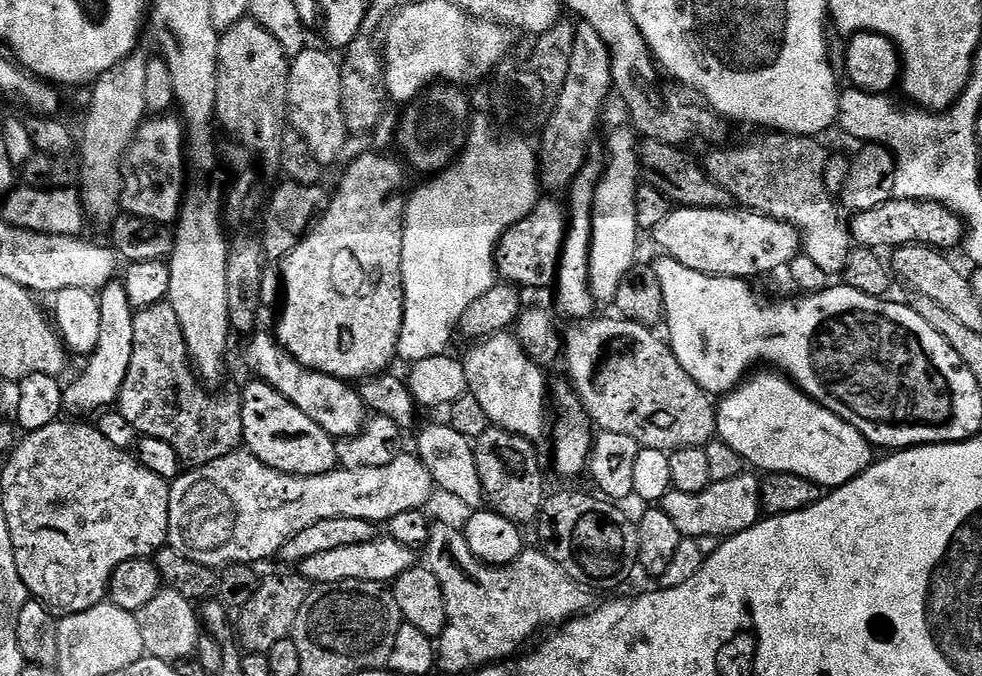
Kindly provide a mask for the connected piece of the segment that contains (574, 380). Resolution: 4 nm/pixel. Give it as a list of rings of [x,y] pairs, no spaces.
[[[589,318],[571,325],[572,329],[564,336],[564,364],[568,367],[567,379],[576,390],[581,404],[600,432],[613,431],[626,434],[636,439],[646,448],[673,453],[677,448],[703,448],[711,436],[717,435],[717,405],[709,393],[704,392],[682,370],[672,353],[672,345],[667,339],[660,340],[653,329],[642,326],[633,320],[615,318],[616,320],[596,320]]]

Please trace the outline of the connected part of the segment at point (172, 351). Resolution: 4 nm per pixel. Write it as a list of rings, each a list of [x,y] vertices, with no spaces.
[[[166,302],[139,309],[133,318],[134,342],[129,372],[118,399],[120,416],[141,437],[168,442],[188,466],[226,458],[244,444],[241,401],[211,396],[196,375],[178,326],[178,314]]]

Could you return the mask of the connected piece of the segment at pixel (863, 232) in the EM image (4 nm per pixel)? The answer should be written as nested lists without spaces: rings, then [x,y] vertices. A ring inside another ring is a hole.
[[[893,198],[874,209],[855,213],[850,220],[853,245],[895,250],[907,244],[927,244],[937,250],[949,250],[965,239],[966,224],[952,209],[933,200]]]

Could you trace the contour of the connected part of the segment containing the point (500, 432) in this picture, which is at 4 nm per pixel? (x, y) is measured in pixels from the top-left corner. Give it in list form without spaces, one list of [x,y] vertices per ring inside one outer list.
[[[488,426],[488,429],[474,444],[476,450],[476,465],[480,481],[484,487],[484,494],[495,511],[517,524],[527,525],[527,520],[535,521],[539,517],[541,508],[546,503],[544,492],[544,472],[540,469],[540,456],[536,453],[537,445],[524,436],[516,436],[513,432]]]

